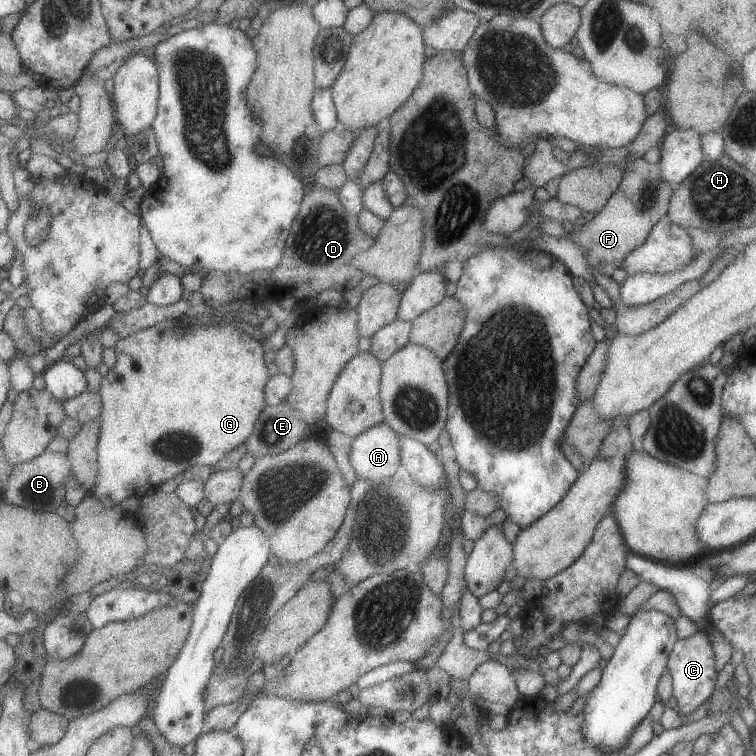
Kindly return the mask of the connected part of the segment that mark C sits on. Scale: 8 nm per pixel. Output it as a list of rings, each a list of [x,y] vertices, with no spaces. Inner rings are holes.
[[[696,632],[687,638],[678,639],[672,648],[667,668],[673,678],[673,696],[678,702],[676,710],[684,720],[714,694],[718,676],[714,662],[714,651],[706,634]]]

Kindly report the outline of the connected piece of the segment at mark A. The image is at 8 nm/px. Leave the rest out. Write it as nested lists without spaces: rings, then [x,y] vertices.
[[[387,422],[355,438],[350,459],[358,478],[379,484],[403,476],[401,446],[401,435]]]

